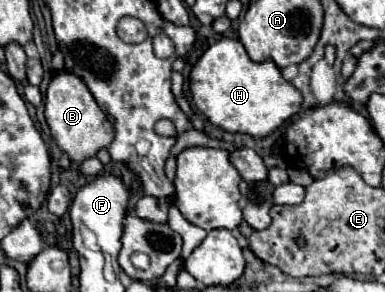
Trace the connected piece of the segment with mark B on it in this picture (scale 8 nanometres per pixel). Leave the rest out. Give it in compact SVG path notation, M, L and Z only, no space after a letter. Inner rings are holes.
M60 70L56 76L52 76L52 82L46 90L44 114L52 138L56 140L60 150L70 156L74 166L80 166L86 158L96 156L98 150L108 148L114 140L114 126L108 122L106 114L98 108L90 90L84 86L84 82L80 82L80 78L68 74L66 70Z

